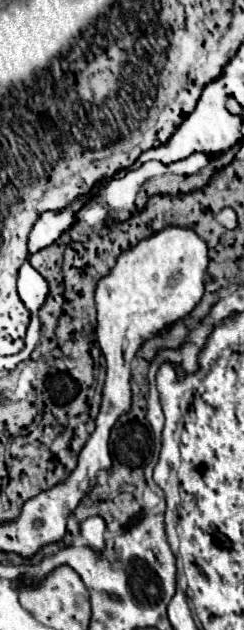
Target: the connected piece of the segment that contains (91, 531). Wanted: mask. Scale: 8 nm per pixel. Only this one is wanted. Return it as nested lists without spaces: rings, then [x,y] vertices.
[[[93,516],[93,518],[87,518],[83,524],[81,524],[81,536],[83,540],[87,540],[87,544],[93,548],[93,550],[101,550],[105,546],[105,522],[103,518],[99,516]]]

